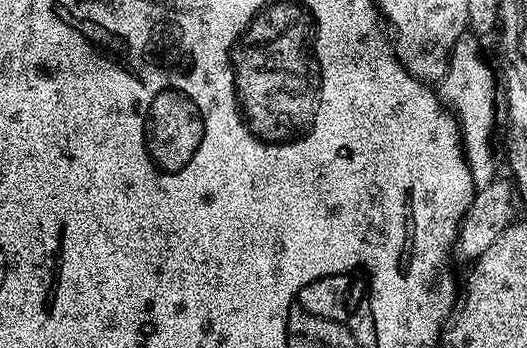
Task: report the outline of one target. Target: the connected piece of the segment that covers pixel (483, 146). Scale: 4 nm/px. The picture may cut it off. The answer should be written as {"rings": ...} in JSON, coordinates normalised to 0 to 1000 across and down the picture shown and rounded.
{"rings":[[[884,92],[865,115],[863,132],[852,149],[850,195],[833,264],[850,319],[867,339],[875,408],[882,417],[882,457],[890,463],[899,520],[918,534],[930,529],[945,503],[943,460],[935,451],[935,365],[943,356],[947,230],[937,198],[932,201],[913,167],[909,126],[907,106],[892,92]]]}

